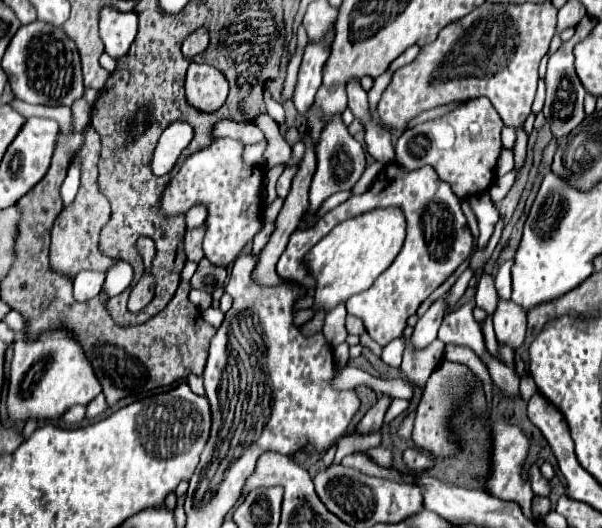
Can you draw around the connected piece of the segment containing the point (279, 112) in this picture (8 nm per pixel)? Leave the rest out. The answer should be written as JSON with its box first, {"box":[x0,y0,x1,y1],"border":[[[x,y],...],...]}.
{"box":[265,91,285,125],"border":[[[265,91],[265,107],[267,107],[267,113],[277,121],[277,125],[283,125],[285,121],[285,113],[283,113],[283,105],[279,105],[269,91]]]}

